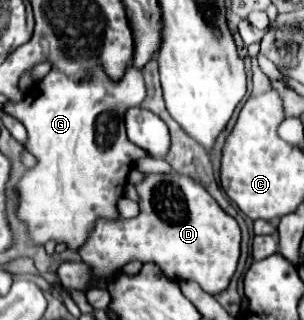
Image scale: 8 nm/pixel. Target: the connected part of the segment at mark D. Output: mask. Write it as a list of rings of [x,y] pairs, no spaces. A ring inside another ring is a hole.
[[[150,173],[140,185],[136,185],[136,191],[140,195],[140,215],[136,219],[100,219],[88,243],[80,249],[80,257],[92,269],[92,275],[96,275],[96,279],[102,275],[108,277],[112,273],[118,273],[128,261],[138,259],[142,263],[156,263],[162,273],[174,281],[196,281],[204,291],[212,295],[224,291],[236,271],[236,263],[240,257],[240,227],[236,219],[224,213],[220,205],[210,197],[210,193],[202,189],[200,183],[184,175]]]

